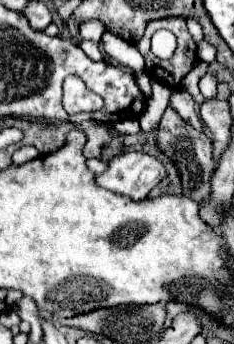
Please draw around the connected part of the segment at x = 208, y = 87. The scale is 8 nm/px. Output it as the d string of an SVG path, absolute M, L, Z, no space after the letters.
M210 73L205 74L199 81L199 89L206 99L215 97L217 94L218 82Z

